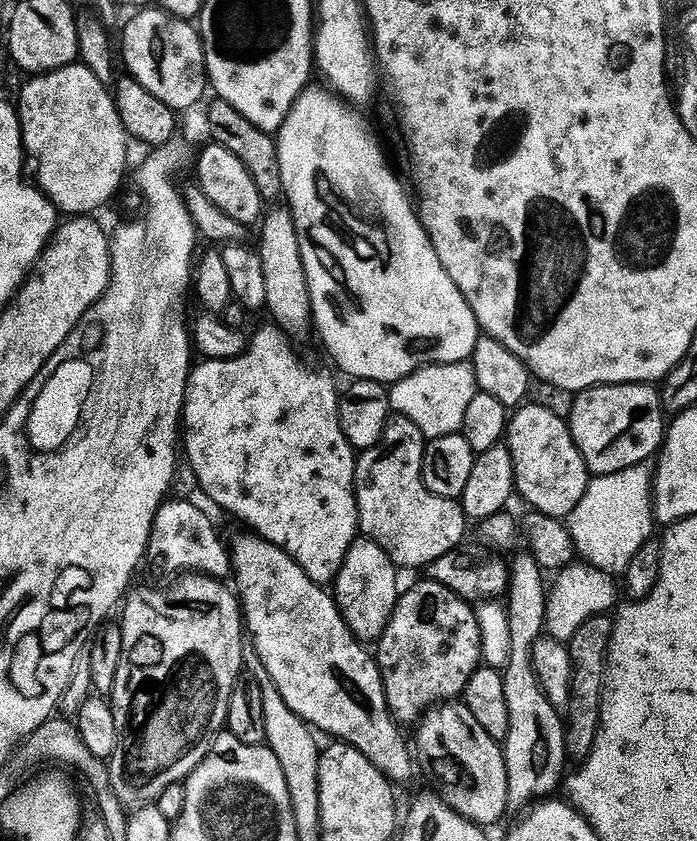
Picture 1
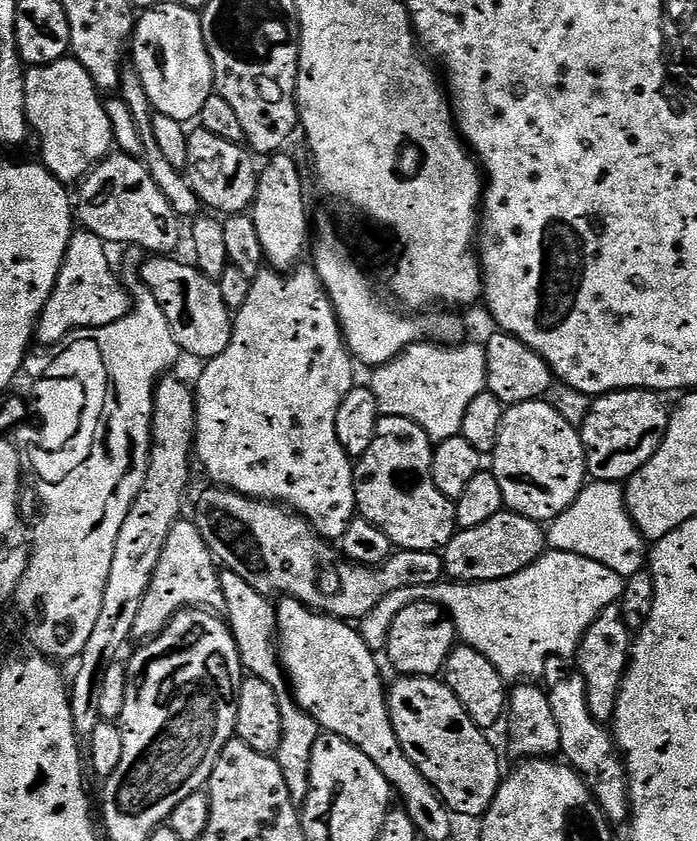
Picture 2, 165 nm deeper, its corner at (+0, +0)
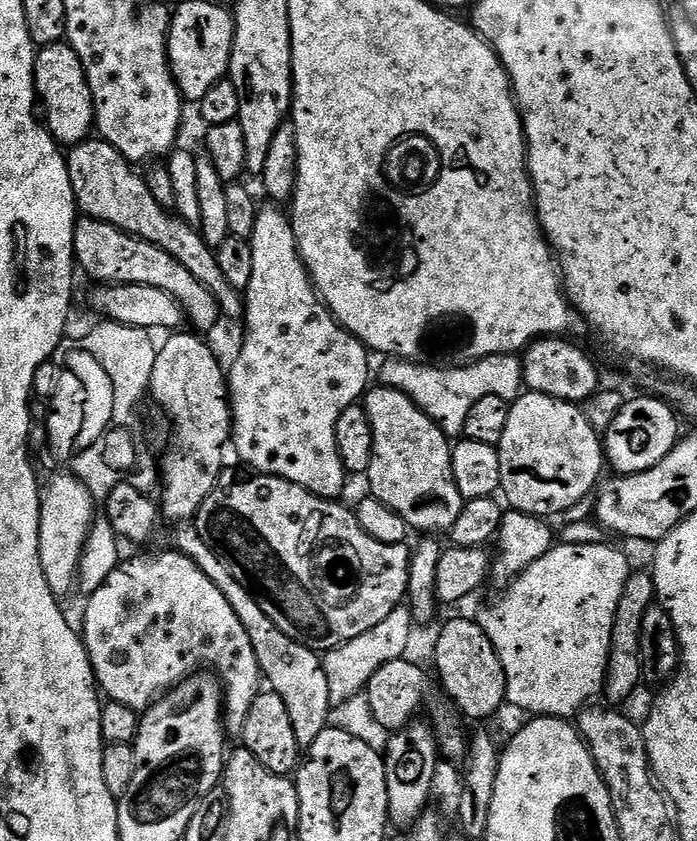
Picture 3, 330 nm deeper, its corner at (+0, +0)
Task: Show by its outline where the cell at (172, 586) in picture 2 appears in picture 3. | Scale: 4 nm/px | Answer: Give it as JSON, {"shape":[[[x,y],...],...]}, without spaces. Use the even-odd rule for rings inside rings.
{"shape":[[[169,550],[169,552],[162,553],[161,556],[148,556],[145,560],[125,559],[112,571],[110,578],[106,578],[106,582],[102,582],[102,586],[98,586],[98,590],[94,590],[87,597],[87,600],[88,605],[84,608],[82,639],[92,663],[92,672],[96,675],[99,691],[111,703],[143,710],[149,708],[155,700],[160,699],[168,689],[181,684],[189,676],[201,670],[211,670],[219,676],[220,683],[224,686],[225,729],[229,733],[243,733],[246,714],[250,714],[250,706],[254,706],[254,698],[258,698],[258,694],[262,691],[262,677],[258,666],[258,658],[254,654],[254,646],[250,646],[250,634],[246,634],[246,626],[242,626],[242,622],[238,622],[238,614],[234,614],[234,606],[230,606],[230,602],[226,602],[226,594],[222,594],[222,590],[218,590],[218,586],[214,586],[214,582],[210,582],[210,578],[206,578],[206,574],[202,574],[200,567],[189,556],[183,556],[181,552]]]}

